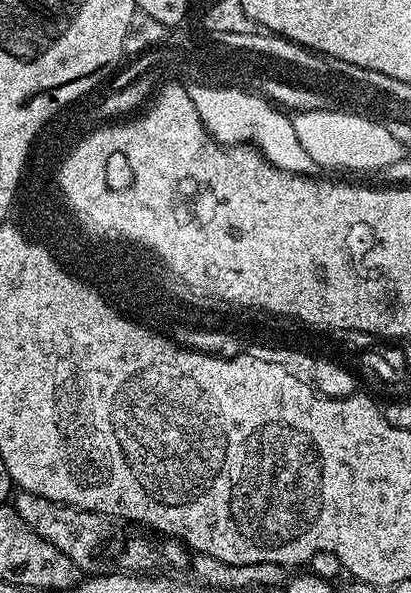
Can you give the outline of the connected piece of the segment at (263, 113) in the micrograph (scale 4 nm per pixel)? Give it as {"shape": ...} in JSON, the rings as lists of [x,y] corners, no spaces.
{"shape":[[[193,85],[188,96],[194,94],[192,104],[196,108],[196,116],[204,124],[204,128],[223,146],[240,146],[249,144],[263,154],[276,168],[289,174],[305,174],[314,176],[320,167],[312,156],[308,156],[308,148],[303,135],[294,127],[289,113],[283,112],[274,102],[262,106],[259,98],[246,98],[246,94],[230,94],[230,90],[202,90],[202,86]]]}

